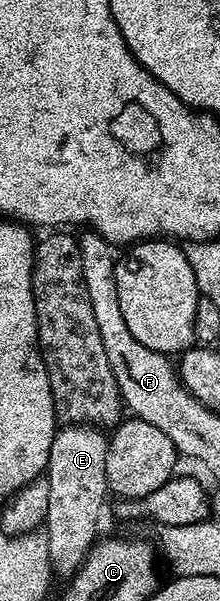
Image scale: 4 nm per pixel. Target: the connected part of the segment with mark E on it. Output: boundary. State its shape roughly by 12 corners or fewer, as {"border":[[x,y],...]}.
{"border":[[57,429],[42,536],[57,579],[98,541],[109,435]]}

